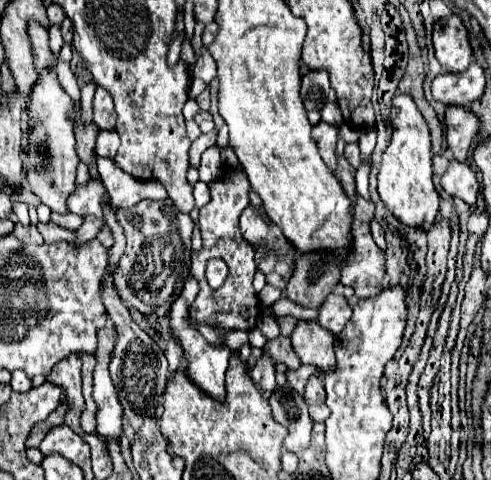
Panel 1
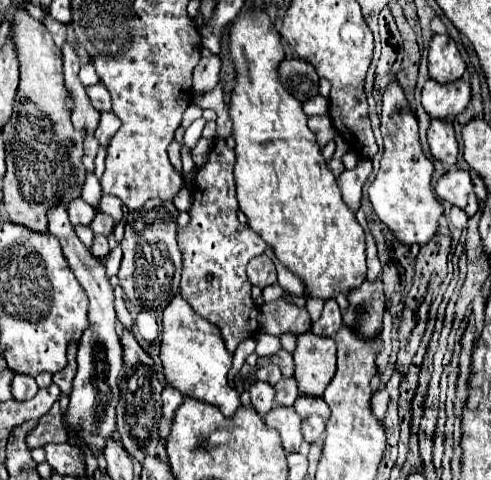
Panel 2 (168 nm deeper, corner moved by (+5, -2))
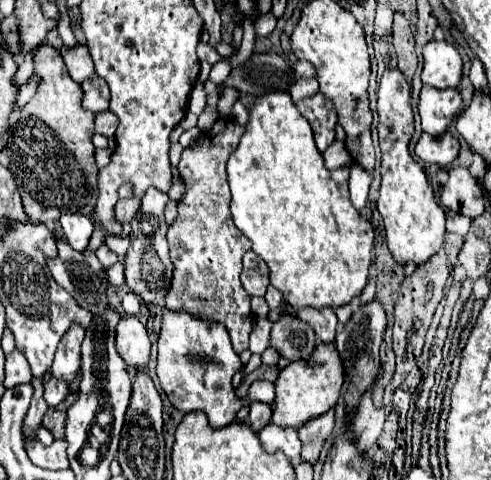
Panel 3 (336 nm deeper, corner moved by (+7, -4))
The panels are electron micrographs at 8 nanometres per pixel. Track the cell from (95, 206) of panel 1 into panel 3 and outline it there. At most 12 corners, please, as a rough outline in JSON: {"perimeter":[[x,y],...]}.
{"perimeter":[[66,213],[60,225],[68,243],[82,251],[92,235],[92,221]]}

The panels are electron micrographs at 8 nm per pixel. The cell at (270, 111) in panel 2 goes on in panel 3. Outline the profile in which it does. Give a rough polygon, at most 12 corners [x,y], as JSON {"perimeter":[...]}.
{"perimeter":[[290,95],[252,103],[234,225],[294,309],[350,303],[374,227]]}

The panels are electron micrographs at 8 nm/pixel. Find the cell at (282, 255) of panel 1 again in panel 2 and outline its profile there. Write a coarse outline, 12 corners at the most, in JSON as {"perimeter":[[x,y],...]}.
{"perimeter":[[264,253],[246,267],[260,289],[276,283],[276,265]]}

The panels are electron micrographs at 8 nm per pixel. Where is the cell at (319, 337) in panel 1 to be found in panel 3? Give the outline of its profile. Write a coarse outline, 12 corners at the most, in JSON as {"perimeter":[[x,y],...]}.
{"perimeter":[[318,343],[276,379],[272,421],[298,427],[340,399],[344,367]]}

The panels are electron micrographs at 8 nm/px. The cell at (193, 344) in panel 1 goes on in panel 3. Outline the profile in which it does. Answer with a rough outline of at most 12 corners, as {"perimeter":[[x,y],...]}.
{"perimeter":[[164,309],[156,373],[212,427],[244,405],[222,323]]}

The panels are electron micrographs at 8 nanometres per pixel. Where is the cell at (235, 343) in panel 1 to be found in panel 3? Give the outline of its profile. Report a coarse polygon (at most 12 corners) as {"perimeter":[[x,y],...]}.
{"perimeter":[[258,319],[250,333],[250,351],[270,347],[270,321]]}

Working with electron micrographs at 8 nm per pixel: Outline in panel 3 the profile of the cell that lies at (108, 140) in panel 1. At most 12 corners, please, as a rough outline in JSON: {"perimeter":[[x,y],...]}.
{"perimeter":[[112,111],[96,115],[96,133],[114,137],[118,119]]}

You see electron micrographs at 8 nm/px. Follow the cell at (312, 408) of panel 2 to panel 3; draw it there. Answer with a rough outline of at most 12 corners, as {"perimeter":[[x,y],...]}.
{"perimeter":[[334,409],[298,427],[302,459],[316,463],[334,431]]}

